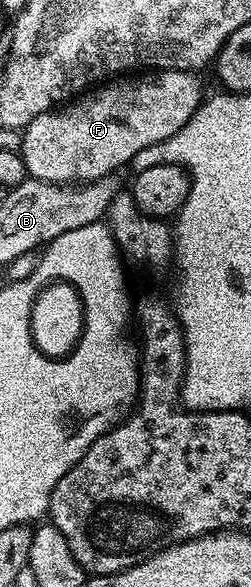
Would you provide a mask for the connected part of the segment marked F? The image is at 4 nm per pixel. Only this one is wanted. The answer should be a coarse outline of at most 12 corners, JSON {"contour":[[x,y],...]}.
{"contour":[[198,72],[114,78],[32,118],[29,179],[117,173],[202,105]]}

